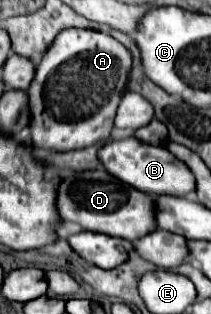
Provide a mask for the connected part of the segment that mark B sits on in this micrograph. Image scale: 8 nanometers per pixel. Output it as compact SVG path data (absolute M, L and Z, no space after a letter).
M135 137L109 139L99 151L99 159L111 175L123 179L123 183L149 193L149 195L173 195L173 197L193 197L195 195L195 175L191 169L177 159L167 147L153 147Z

